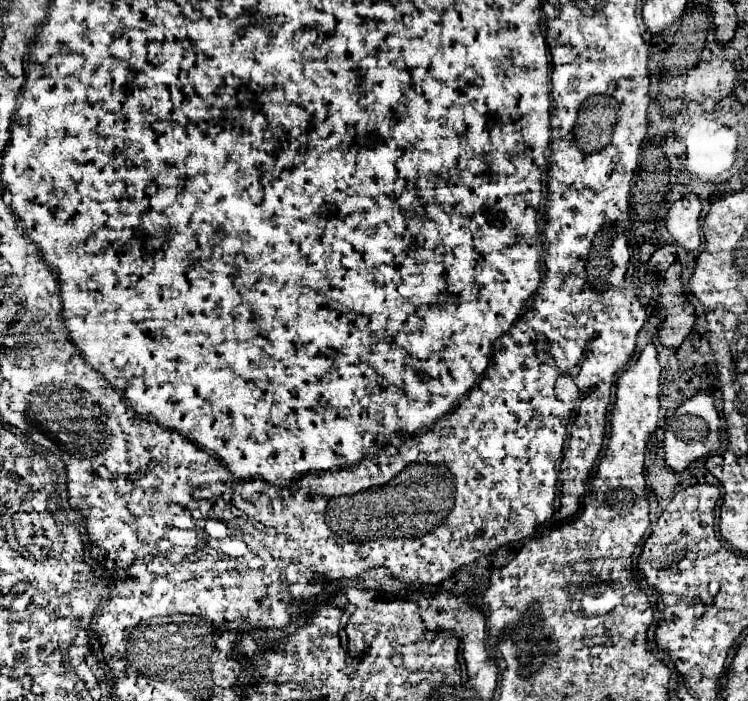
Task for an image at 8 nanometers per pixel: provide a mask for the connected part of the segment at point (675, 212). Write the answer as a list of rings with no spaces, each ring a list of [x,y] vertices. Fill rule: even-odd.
[[[689,193],[675,201],[667,213],[667,229],[683,249],[697,249],[701,245],[701,209],[699,195]]]

